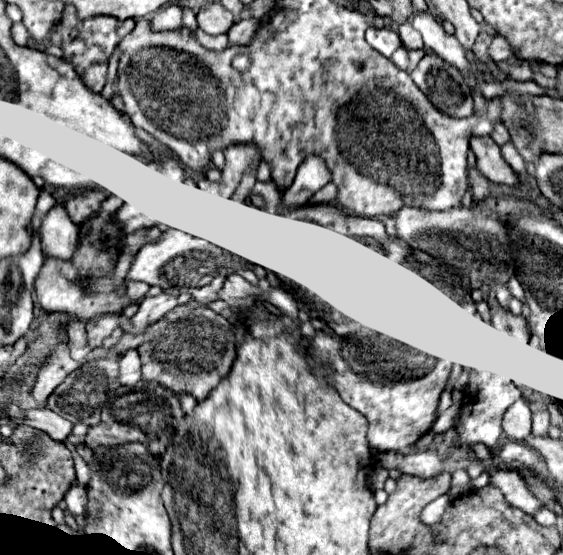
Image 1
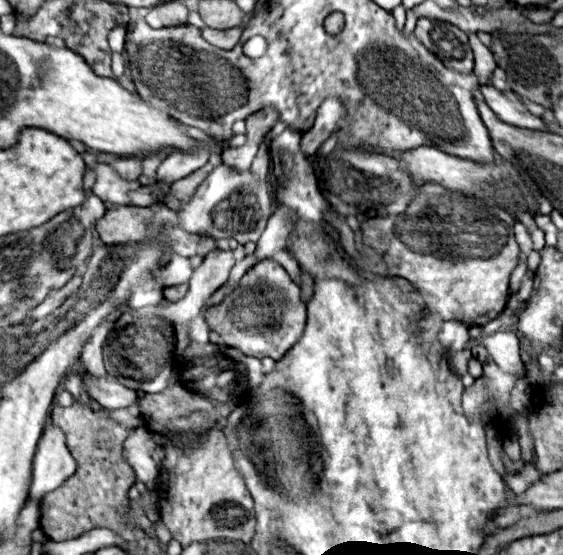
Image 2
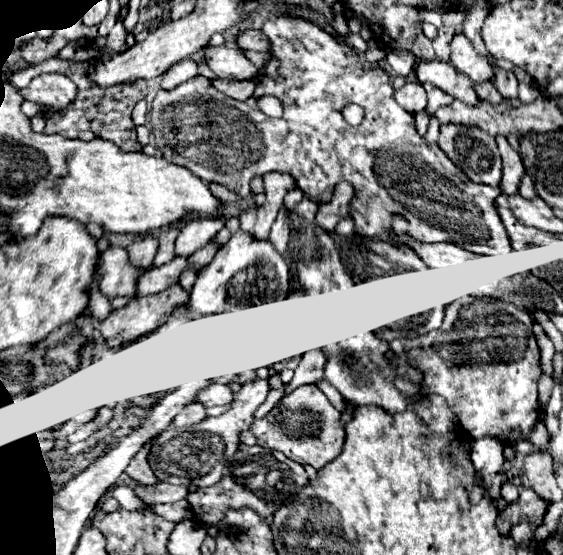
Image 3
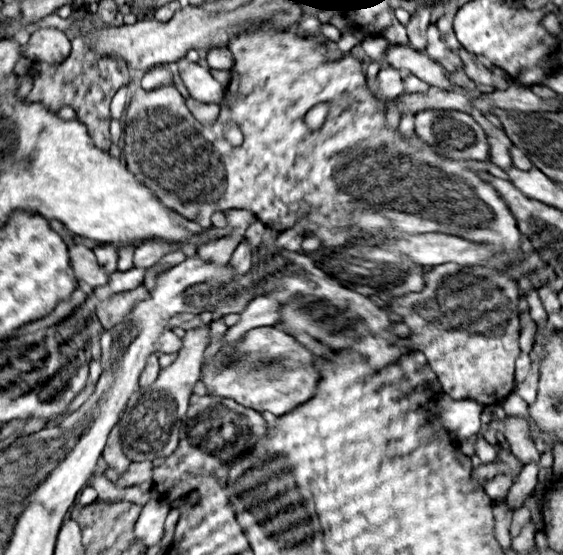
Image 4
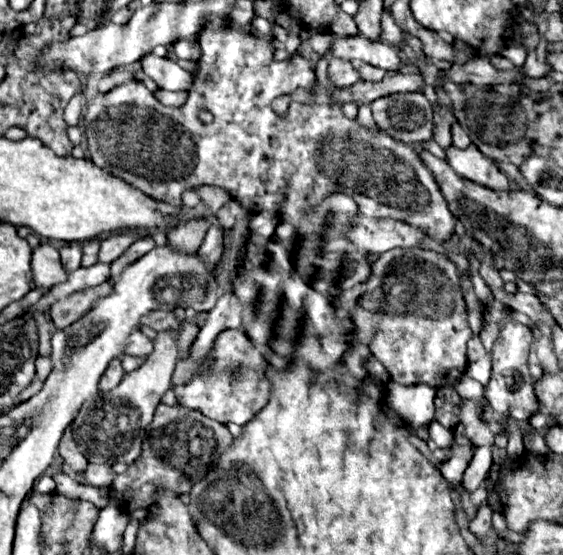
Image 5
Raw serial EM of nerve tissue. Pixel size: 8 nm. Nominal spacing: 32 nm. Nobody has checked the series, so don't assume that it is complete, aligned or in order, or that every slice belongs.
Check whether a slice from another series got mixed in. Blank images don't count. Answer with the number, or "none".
none

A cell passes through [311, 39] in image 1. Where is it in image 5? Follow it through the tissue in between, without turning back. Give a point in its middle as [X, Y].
[274, 164]

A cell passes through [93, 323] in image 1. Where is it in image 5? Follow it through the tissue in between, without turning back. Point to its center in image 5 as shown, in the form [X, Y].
[140, 345]

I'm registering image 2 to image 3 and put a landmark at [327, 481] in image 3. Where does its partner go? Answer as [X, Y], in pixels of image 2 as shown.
[288, 371]

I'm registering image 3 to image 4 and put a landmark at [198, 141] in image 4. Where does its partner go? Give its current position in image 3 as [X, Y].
[231, 112]

